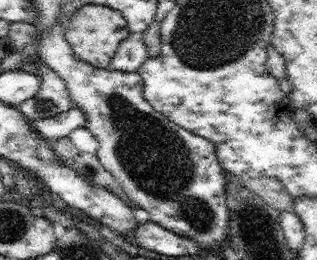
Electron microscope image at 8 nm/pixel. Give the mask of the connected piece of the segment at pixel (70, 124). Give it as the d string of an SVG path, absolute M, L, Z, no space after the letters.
M73 106L67 111L41 120L34 120L30 125L36 130L45 141L50 139L61 139L72 130L83 127L85 124L85 113L78 107Z

